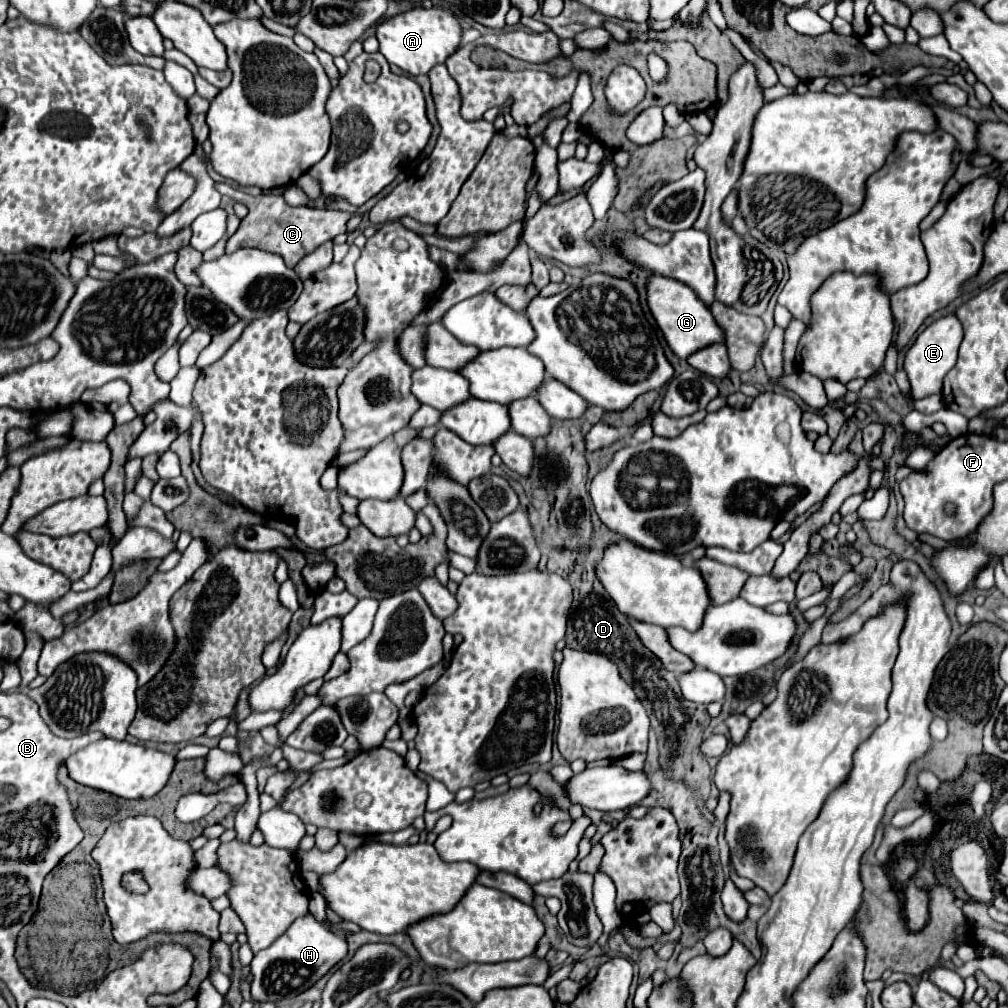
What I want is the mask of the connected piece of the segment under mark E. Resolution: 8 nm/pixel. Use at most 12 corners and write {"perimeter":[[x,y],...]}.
{"perimeter":[[943,316],[907,350],[913,396],[941,392],[957,362],[961,322]]}

